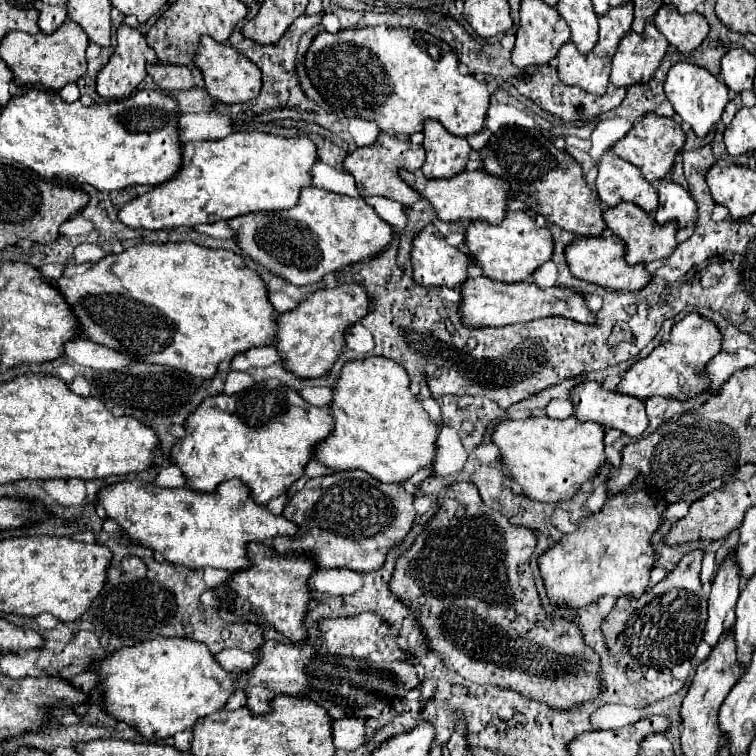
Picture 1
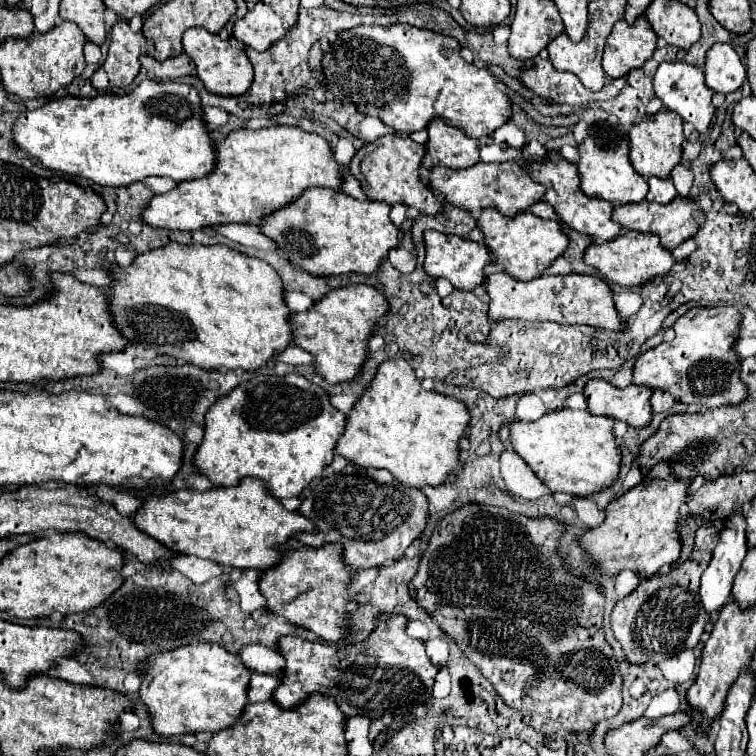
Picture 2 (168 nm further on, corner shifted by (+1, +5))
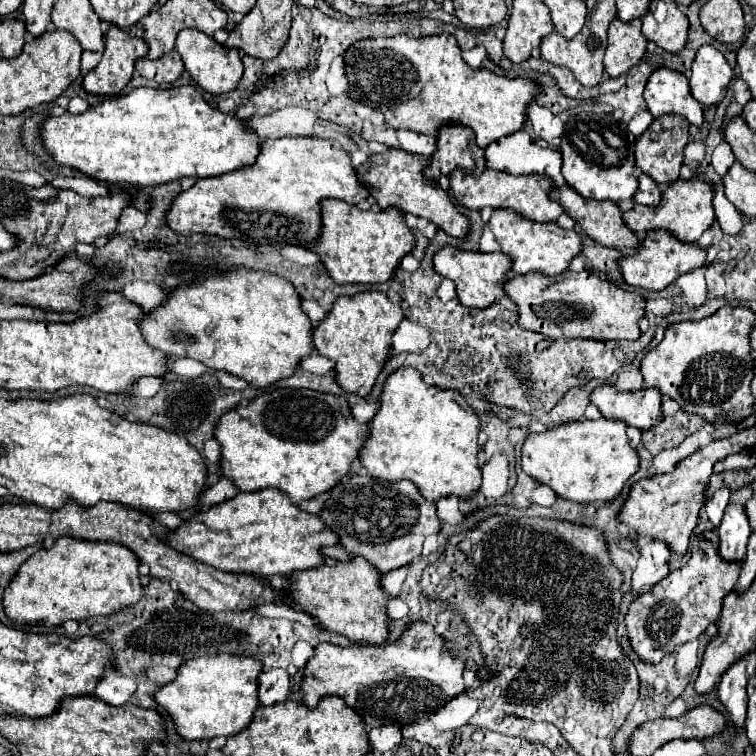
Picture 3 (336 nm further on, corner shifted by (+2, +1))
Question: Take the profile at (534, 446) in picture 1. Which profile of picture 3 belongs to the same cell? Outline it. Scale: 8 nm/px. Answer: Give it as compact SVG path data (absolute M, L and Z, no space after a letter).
M601 417L597 421L569 421L543 433L529 433L521 449L521 467L529 477L549 485L563 499L575 503L611 501L639 469L639 457L627 441L625 427L621 421Z

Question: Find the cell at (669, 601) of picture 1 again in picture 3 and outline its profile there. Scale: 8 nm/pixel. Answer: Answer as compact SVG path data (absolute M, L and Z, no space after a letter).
M713 531L695 535L689 563L671 571L663 581L631 603L625 615L625 627L629 643L641 661L659 663L675 645L699 639L699 635L719 619L723 597L735 589L739 579L739 563L723 561L717 553L717 545L719 537Z

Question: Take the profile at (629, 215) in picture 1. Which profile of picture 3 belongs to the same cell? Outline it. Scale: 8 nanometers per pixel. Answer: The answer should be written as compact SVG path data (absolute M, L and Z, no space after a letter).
M695 177L695 179L677 179L661 197L661 205L659 207L645 207L645 205L635 205L629 211L623 213L623 221L625 225L633 231L633 233L647 233L651 229L669 229L673 233L673 237L677 237L683 243L693 243L705 229L709 229L715 221L715 213L713 213L713 187L711 183Z

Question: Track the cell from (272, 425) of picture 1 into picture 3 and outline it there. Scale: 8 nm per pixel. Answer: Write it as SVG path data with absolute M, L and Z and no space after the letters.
M279 387L275 391L269 391L269 393L261 393L255 399L251 399L249 405L237 405L233 411L227 411L227 415L223 415L217 421L217 431L215 431L215 439L221 445L221 461L219 461L219 465L221 465L223 477L233 481L233 485L237 485L239 491L259 491L259 489L265 489L265 487L281 489L291 499L291 503L295 503L295 505L299 505L303 499L311 499L311 497L315 497L319 493L329 491L339 481L339 477L349 471L349 465L359 455L359 449L361 449L367 435L369 435L369 427L351 417L349 403L345 401L343 395L325 395L325 393L317 393L317 391L311 391L311 389L285 389L285 387Z

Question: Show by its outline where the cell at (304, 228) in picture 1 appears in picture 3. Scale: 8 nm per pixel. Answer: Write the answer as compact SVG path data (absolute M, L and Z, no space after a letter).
M325 199L321 201L321 239L309 249L321 257L321 263L333 275L335 283L385 283L413 247L415 237L399 209L361 211L349 203Z

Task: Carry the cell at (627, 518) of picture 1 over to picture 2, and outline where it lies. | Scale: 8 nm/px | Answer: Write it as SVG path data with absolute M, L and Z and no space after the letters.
M658 463L644 475L642 483L614 499L606 507L606 519L600 527L590 529L580 537L580 545L604 575L618 575L624 569L634 569L642 579L658 573L662 565L672 565L680 557L680 507L688 499L690 481L678 479L668 463Z

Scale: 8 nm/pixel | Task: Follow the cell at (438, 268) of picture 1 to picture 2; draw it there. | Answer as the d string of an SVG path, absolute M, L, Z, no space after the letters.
M426 231L424 235L426 241L426 259L424 259L424 269L430 277L444 277L448 279L456 289L462 291L474 291L478 285L484 283L484 265L492 263L490 251L484 243L474 243L466 241L462 237L454 235L444 235L438 231Z

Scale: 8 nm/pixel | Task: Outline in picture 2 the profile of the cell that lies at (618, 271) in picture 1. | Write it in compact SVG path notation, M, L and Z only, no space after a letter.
M624 231L624 235L616 237L610 243L594 243L590 249L586 249L584 255L586 265L596 267L602 277L606 277L612 283L624 285L624 287L634 287L634 285L644 285L652 277L664 277L672 271L676 263L686 263L686 259L676 259L668 249L660 245L658 235L654 233L638 233L638 231Z

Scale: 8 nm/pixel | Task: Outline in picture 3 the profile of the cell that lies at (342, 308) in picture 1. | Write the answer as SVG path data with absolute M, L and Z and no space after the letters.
M363 291L353 297L337 299L327 317L313 327L315 351L335 363L335 381L343 391L359 397L365 397L371 391L389 357L387 349L391 347L391 335L403 317L401 305L391 303L385 293Z

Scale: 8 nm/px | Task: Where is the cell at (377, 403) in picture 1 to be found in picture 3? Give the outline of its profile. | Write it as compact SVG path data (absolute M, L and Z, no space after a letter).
M399 367L395 373L391 373L385 379L379 405L381 407L375 419L369 423L369 437L365 439L359 451L359 461L371 477L385 481L409 479L429 501L437 501L439 497L449 497L449 495L471 497L479 489L481 485L481 471L477 465L479 417L457 391L429 387L425 385L419 371L409 367Z

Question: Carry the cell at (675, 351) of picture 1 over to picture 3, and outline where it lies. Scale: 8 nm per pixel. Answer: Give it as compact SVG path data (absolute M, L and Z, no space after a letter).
M729 305L701 321L669 325L665 339L641 359L643 387L659 389L663 395L675 399L683 411L701 415L707 421L715 421L717 415L741 421L753 413L755 405L749 391L749 383L753 379L749 333L753 325L753 311Z

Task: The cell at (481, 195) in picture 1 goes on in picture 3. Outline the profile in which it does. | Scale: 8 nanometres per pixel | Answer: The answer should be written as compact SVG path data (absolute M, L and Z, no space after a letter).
M485 169L479 177L475 177L465 171L453 171L453 175L449 175L449 183L451 183L451 191L453 191L457 203L465 205L467 209L483 209L483 207L513 209L517 215L531 219L531 221L555 221L563 213L563 207L549 199L553 181L545 175L515 177L505 171L501 173L501 171Z

